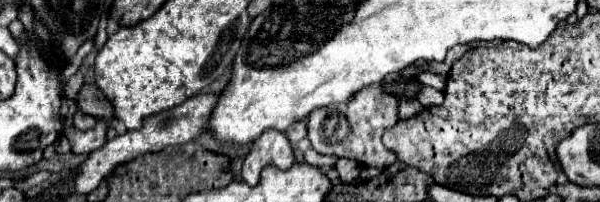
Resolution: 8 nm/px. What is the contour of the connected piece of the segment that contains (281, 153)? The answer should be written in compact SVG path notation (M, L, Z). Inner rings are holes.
M267 130L253 144L251 152L243 160L241 176L249 186L259 182L259 174L265 166L277 166L279 170L289 170L293 166L293 148L283 132Z

